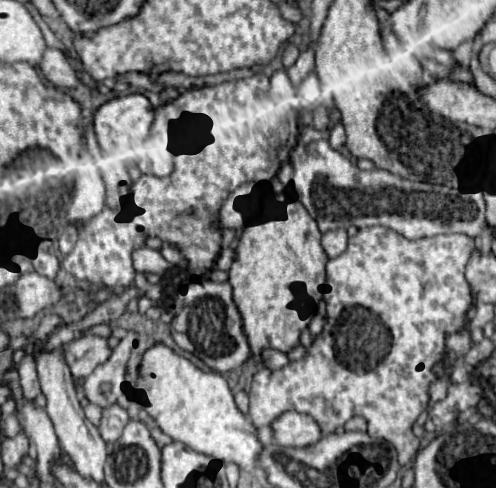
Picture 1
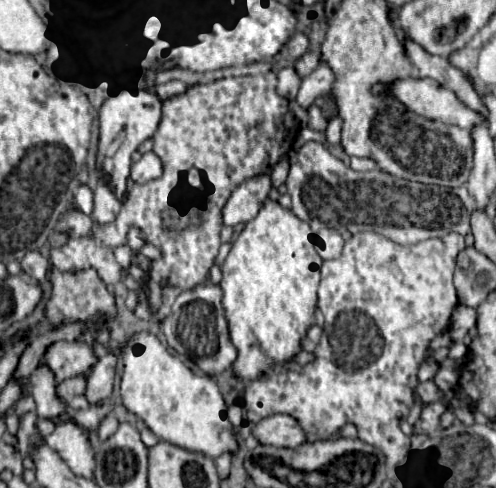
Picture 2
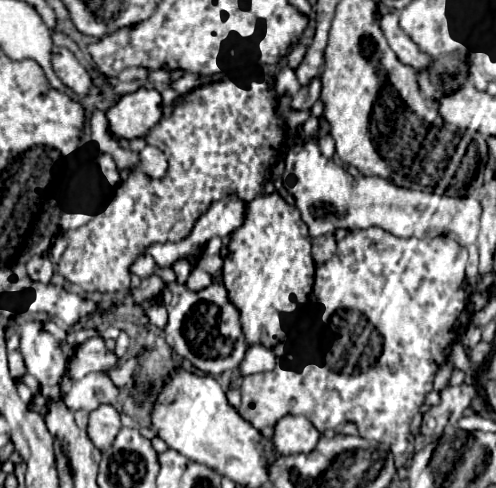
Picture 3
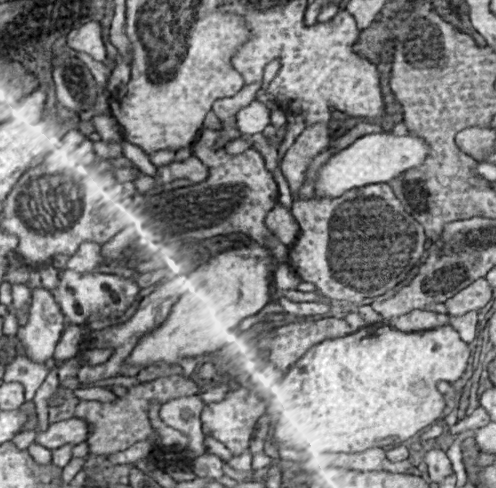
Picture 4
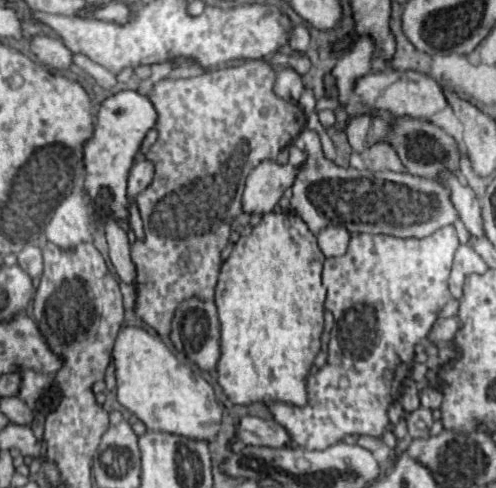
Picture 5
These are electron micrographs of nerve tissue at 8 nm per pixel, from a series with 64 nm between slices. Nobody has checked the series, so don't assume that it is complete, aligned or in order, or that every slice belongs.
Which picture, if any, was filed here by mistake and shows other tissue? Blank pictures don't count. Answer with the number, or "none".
4

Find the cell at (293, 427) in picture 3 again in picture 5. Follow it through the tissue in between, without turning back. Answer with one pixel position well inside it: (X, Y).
(252, 431)

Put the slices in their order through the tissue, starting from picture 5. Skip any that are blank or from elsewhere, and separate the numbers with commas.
5, 2, 1, 3

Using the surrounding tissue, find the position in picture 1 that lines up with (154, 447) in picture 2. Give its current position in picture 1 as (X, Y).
(162, 444)

